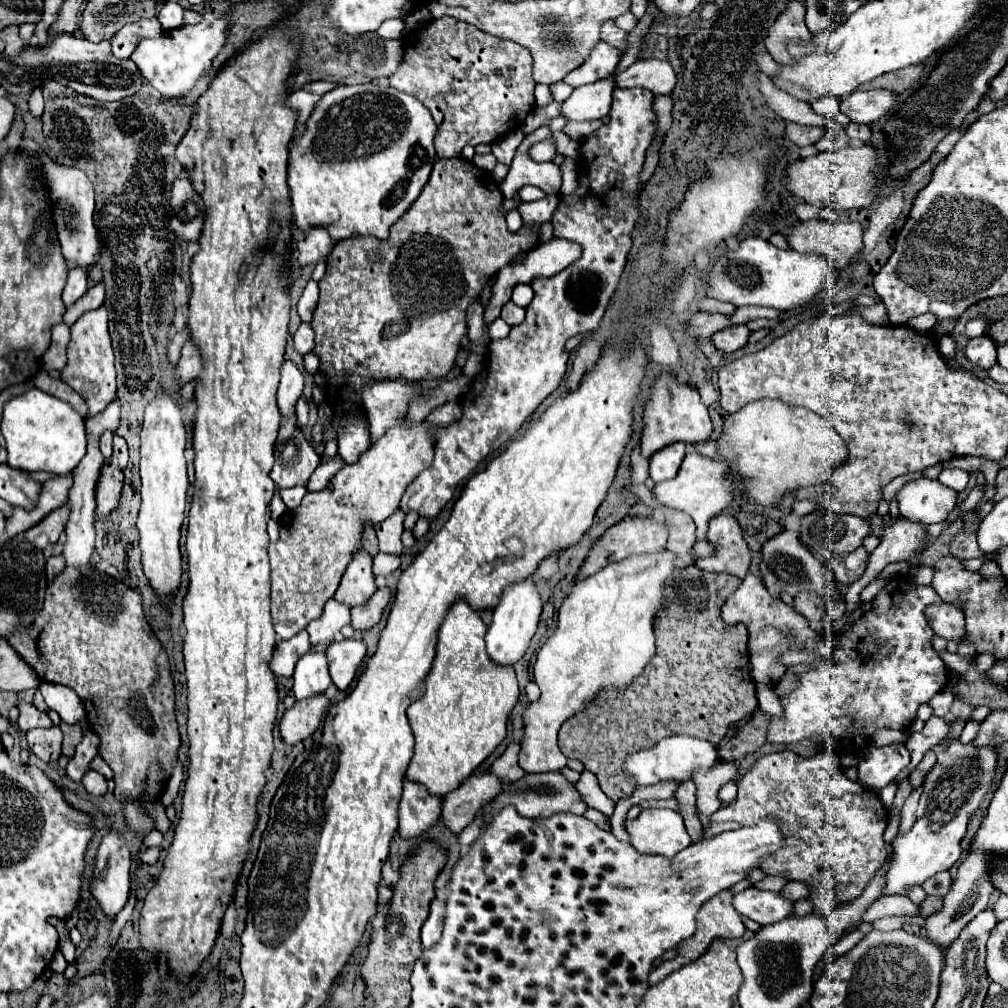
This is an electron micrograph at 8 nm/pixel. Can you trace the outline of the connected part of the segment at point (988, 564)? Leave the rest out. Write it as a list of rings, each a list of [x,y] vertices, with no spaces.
[[[986,559],[984,565],[982,565],[982,569],[980,569],[980,575],[982,575],[984,579],[992,579],[992,577],[1002,577],[1002,571],[1000,571],[1000,567],[998,567],[996,561]]]

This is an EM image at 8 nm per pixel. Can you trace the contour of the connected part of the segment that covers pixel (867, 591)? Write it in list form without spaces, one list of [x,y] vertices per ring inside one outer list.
[[[876,579],[876,581],[868,583],[868,585],[862,589],[862,593],[860,593],[862,603],[864,603],[864,601],[868,601],[868,599],[874,599],[874,595],[876,595],[884,585],[886,585],[886,583],[884,583],[884,581],[880,581],[880,579]]]

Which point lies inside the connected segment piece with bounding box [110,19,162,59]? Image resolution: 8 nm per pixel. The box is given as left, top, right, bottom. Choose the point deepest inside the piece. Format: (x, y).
(124, 42)

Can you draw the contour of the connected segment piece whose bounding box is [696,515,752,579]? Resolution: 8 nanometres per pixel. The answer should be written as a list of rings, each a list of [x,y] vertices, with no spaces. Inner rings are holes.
[[[716,515],[710,519],[708,541],[714,543],[714,557],[698,559],[696,567],[708,573],[732,573],[740,579],[748,573],[752,551],[742,539],[740,525],[732,515]]]

